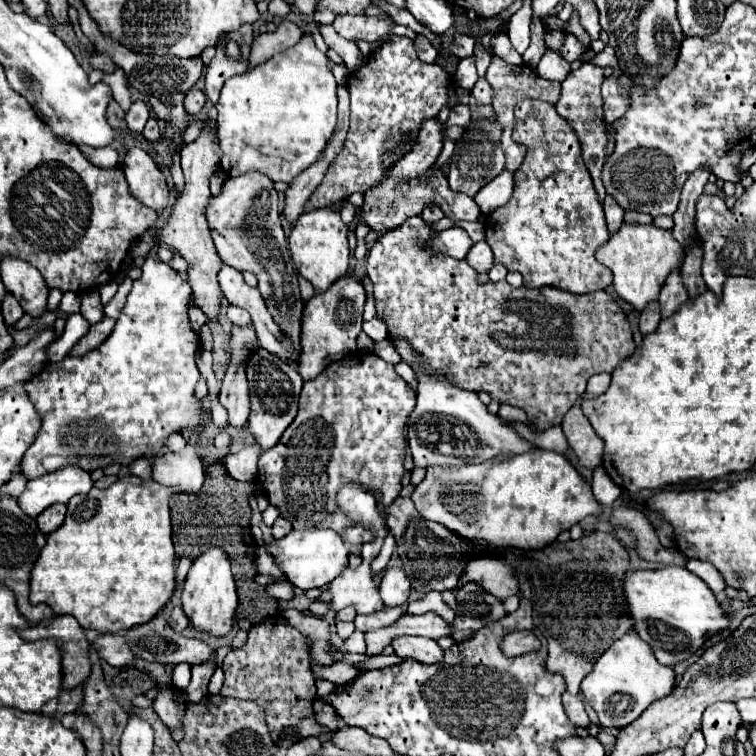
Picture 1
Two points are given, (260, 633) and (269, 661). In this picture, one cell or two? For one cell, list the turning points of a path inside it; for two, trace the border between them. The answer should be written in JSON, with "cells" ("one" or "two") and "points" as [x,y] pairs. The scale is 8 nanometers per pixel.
{"cells":"one","points":[[267,647]]}

